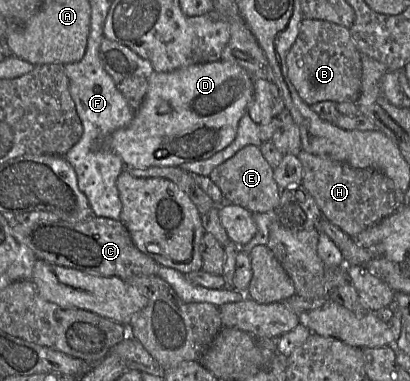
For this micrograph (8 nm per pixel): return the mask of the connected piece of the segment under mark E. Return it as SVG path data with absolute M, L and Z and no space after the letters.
M247 145L216 166L209 178L220 189L225 202L244 207L252 213L267 213L277 207L281 193L273 171L263 157L260 147Z

